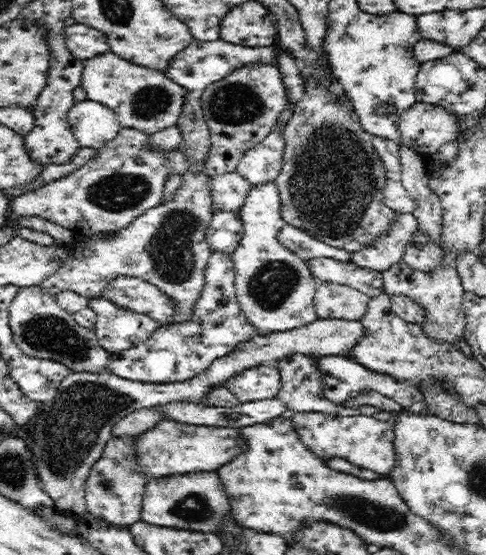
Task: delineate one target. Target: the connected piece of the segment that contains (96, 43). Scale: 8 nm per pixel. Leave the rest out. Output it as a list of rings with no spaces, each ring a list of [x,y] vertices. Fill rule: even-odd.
[[[76,22],[65,27],[68,49],[81,60],[109,50],[105,33],[86,24]]]

